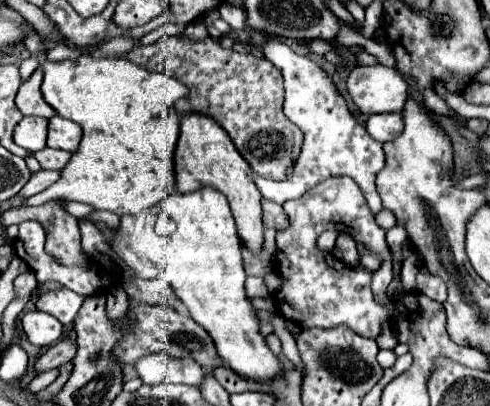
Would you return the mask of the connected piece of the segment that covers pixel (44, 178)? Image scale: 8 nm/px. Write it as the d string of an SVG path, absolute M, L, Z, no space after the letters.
M41 170L41 172L37 172L37 174L31 176L31 180L21 188L19 196L21 198L35 196L35 194L43 192L45 188L49 188L57 178L61 178L61 170Z

